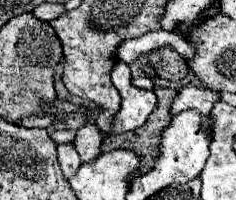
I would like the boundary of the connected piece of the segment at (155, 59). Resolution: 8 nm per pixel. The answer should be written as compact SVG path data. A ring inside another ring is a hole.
M160 47L148 53L148 61L154 65L156 75L166 81L180 81L188 75L184 59L170 47Z

